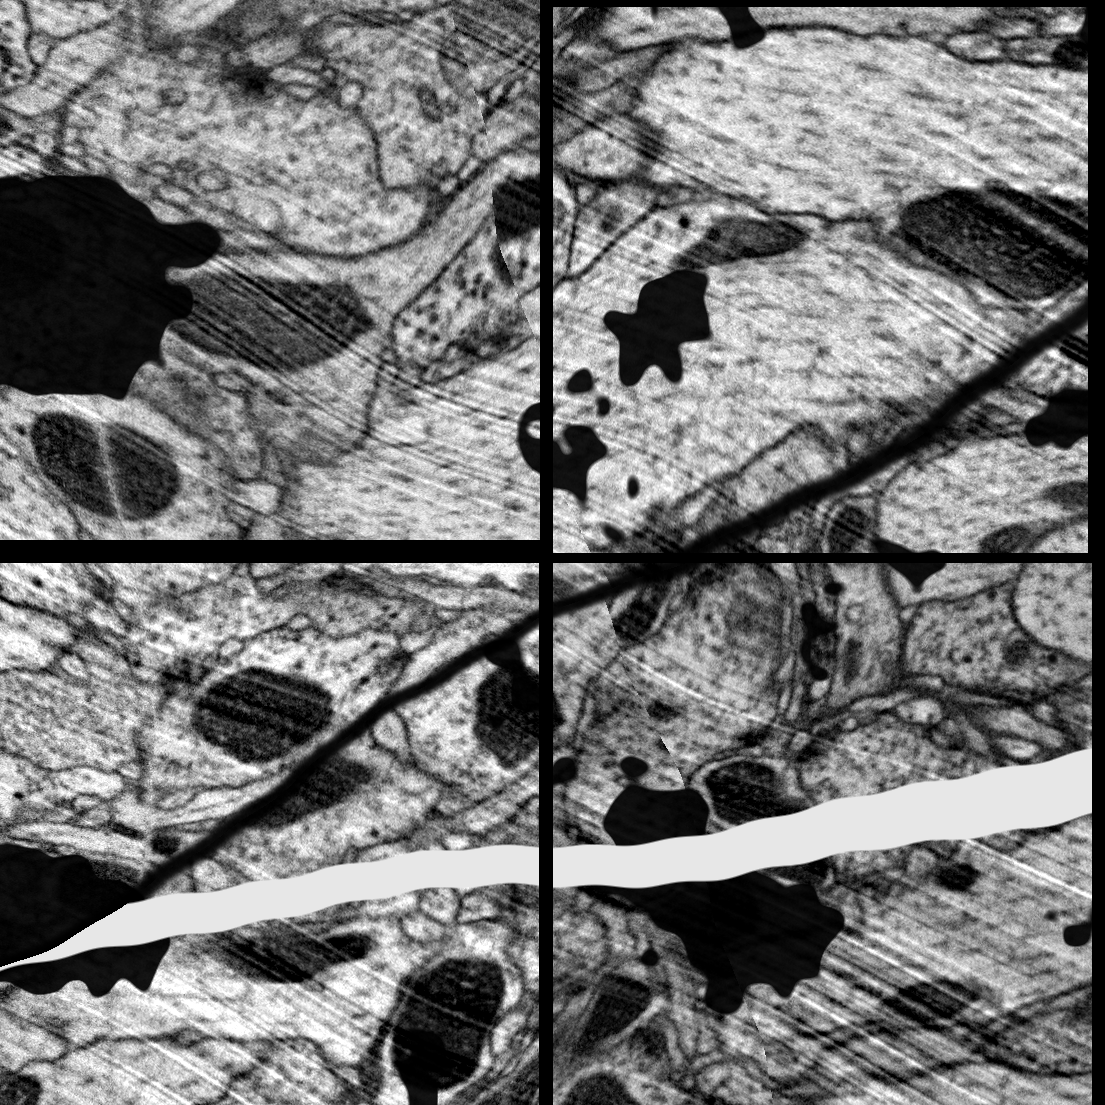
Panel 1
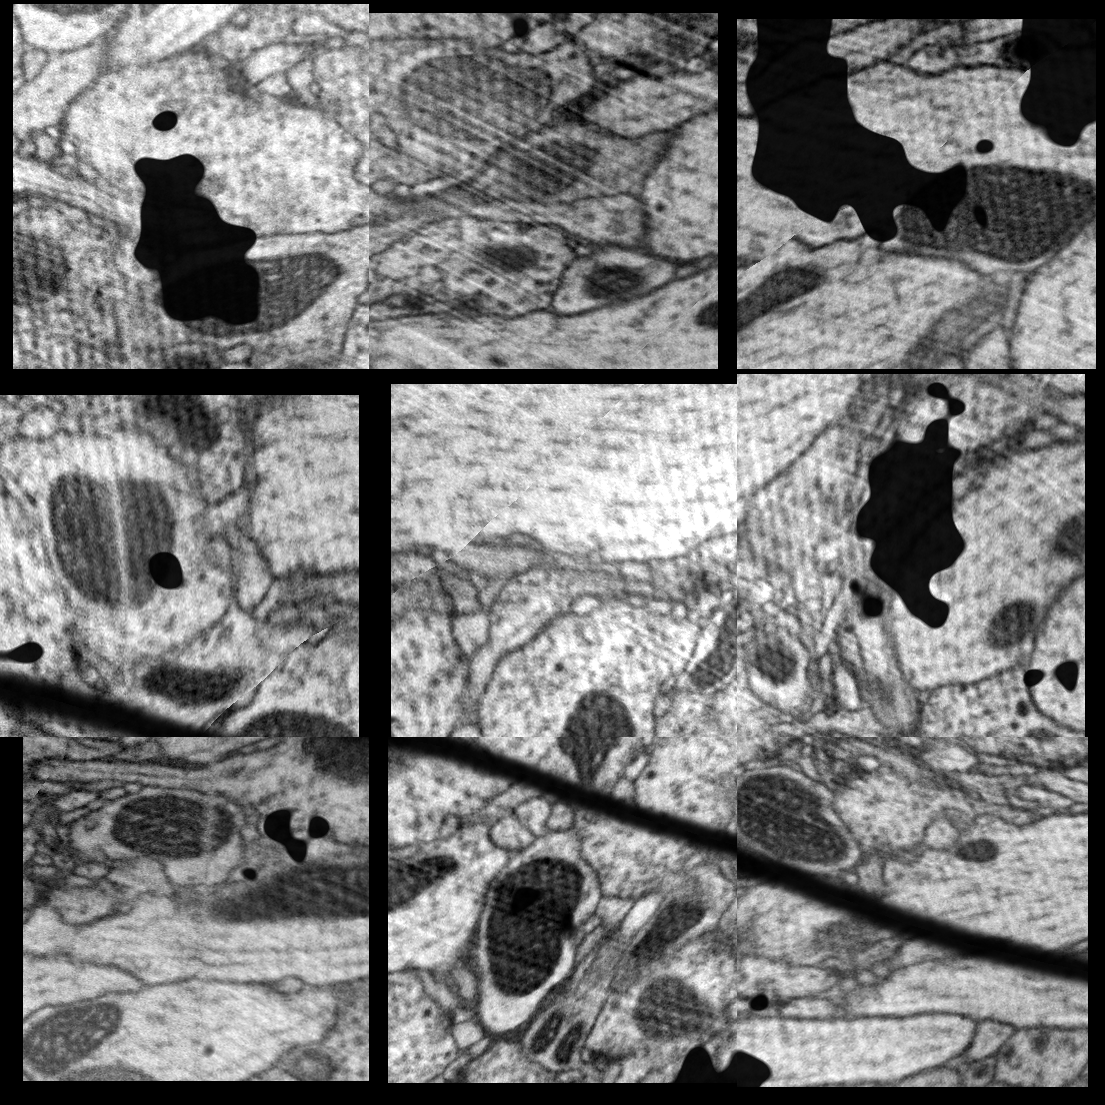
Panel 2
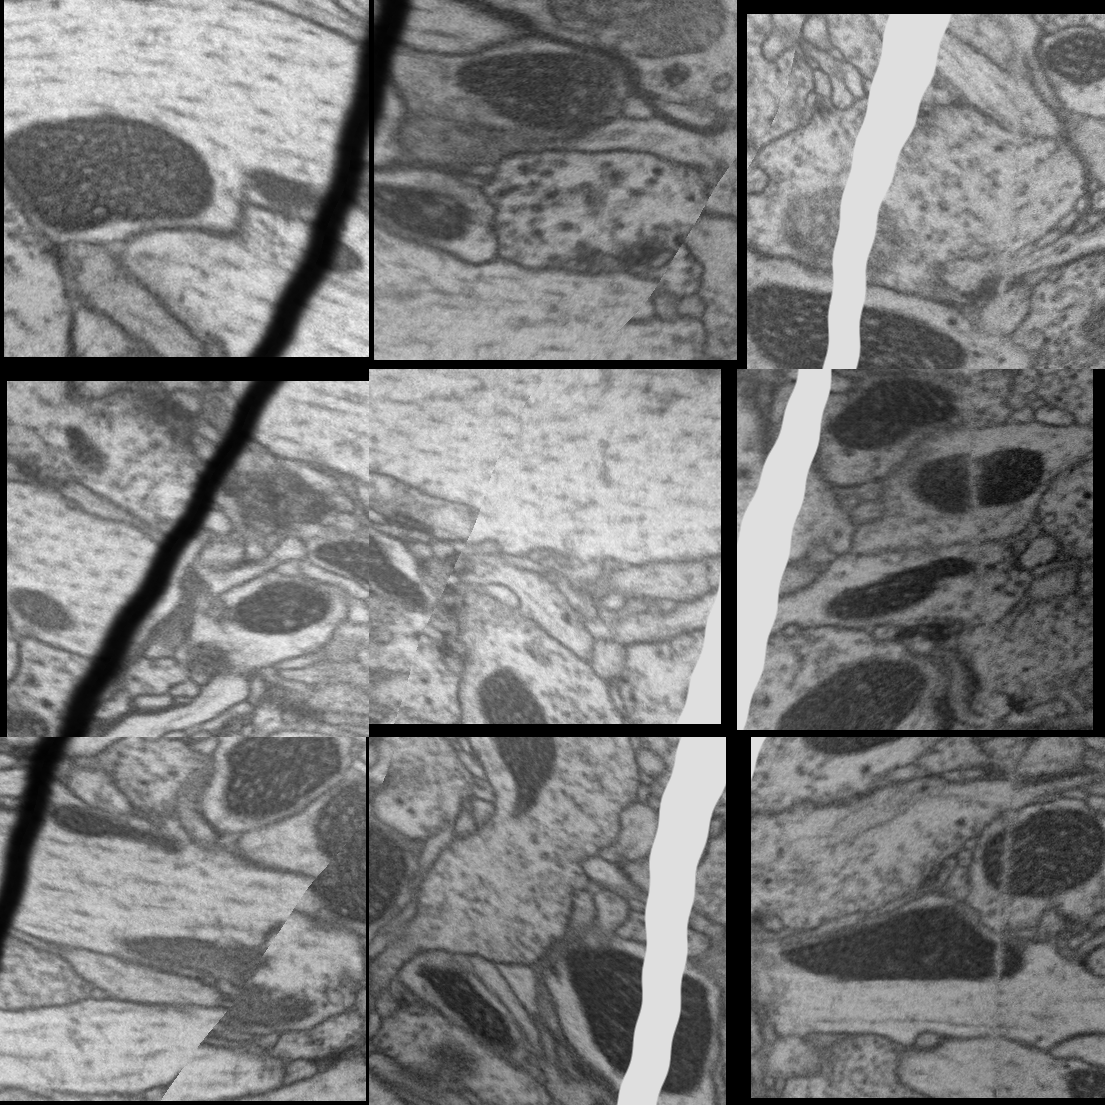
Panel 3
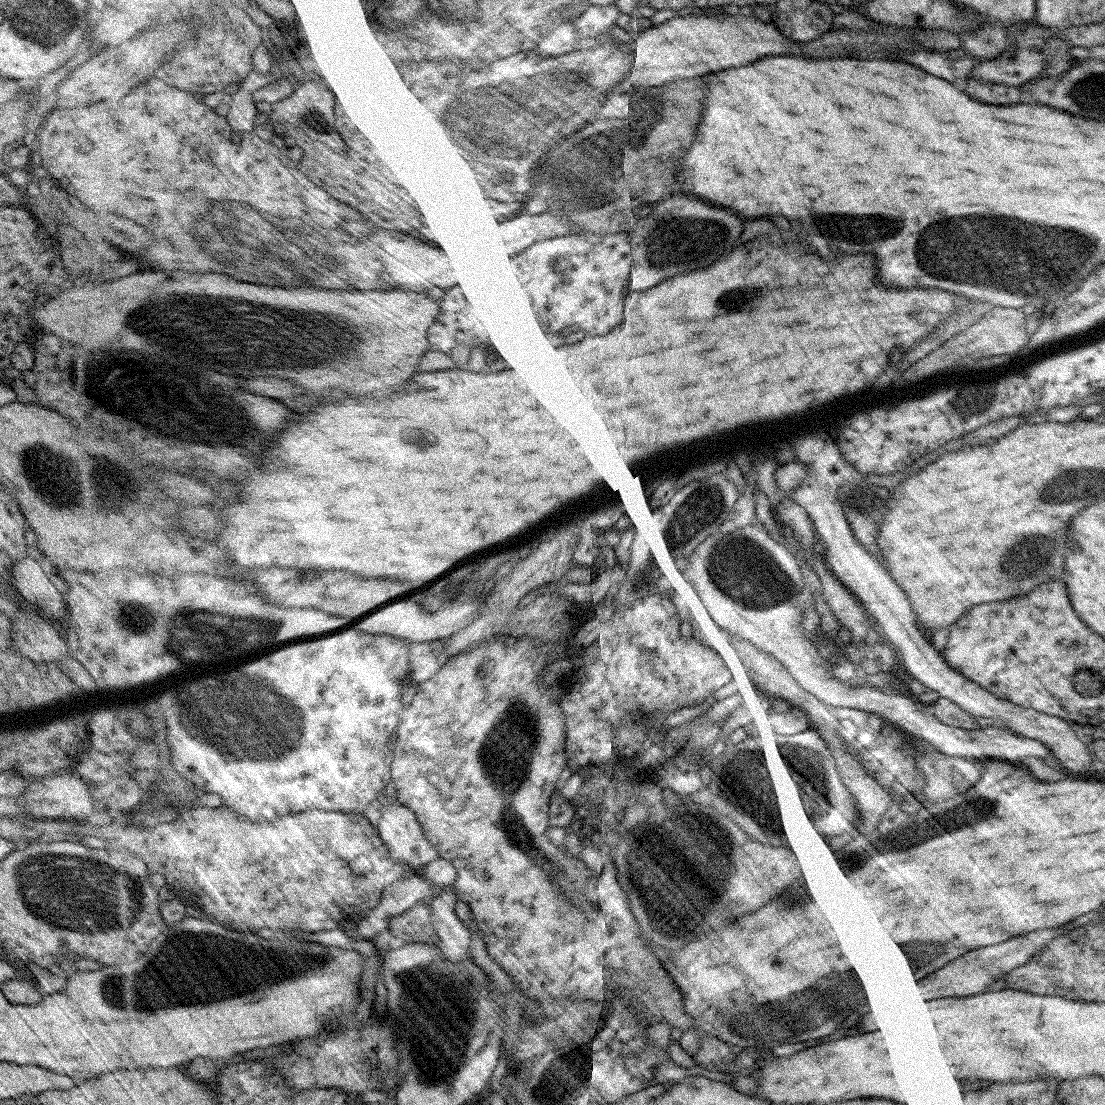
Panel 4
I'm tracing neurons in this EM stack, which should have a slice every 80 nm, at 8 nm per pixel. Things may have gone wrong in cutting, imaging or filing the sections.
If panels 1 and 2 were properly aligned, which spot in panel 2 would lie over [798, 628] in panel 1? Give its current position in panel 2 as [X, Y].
[821, 683]

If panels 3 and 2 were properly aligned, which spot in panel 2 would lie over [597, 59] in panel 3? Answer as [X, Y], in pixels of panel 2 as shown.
[514, 144]

